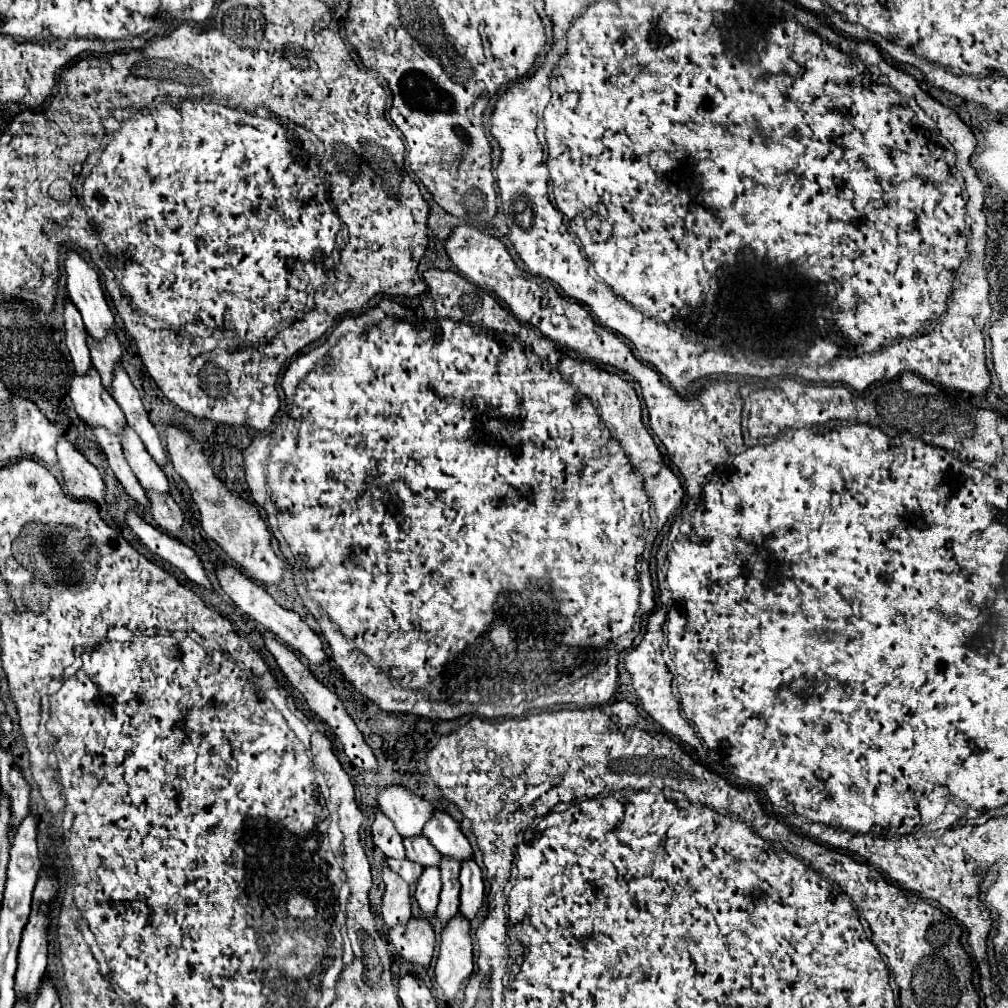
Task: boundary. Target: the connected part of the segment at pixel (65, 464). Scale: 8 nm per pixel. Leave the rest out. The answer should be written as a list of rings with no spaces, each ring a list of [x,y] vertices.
[[[59,438],[57,456],[59,456],[59,466],[63,470],[67,492],[79,500],[105,504],[107,486],[99,470],[65,438]]]

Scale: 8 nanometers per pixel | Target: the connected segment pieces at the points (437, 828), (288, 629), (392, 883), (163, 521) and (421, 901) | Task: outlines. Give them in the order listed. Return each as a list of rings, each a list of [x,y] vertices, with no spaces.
[[[435,812],[431,824],[423,830],[423,836],[437,848],[437,852],[459,864],[473,860],[473,850],[467,838],[461,834],[459,824],[445,812]]]
[[[217,562],[217,576],[219,576],[219,582],[221,582],[221,588],[231,596],[231,600],[251,618],[255,620],[259,626],[263,626],[267,632],[273,632],[283,644],[287,644],[291,650],[295,652],[301,652],[301,656],[309,662],[309,664],[323,664],[327,660],[327,654],[325,654],[325,648],[323,648],[323,642],[321,638],[301,620],[301,616],[297,612],[291,612],[291,610],[285,610],[281,608],[261,586],[257,586],[253,580],[249,580],[247,576],[243,576],[237,568],[231,568],[227,564],[221,564]]]
[[[385,864],[383,868],[383,882],[387,884],[385,894],[383,894],[383,904],[381,904],[381,920],[387,930],[407,924],[411,918],[411,900],[409,900],[409,886],[395,876],[395,872],[389,870]]]
[[[147,492],[151,500],[151,514],[159,528],[175,538],[181,538],[183,532],[183,514],[171,496],[159,496],[155,492]]]
[[[425,868],[423,876],[419,878],[419,884],[415,888],[415,900],[419,904],[419,912],[425,918],[431,918],[435,914],[435,908],[439,904],[439,890],[441,890],[441,878],[437,868]]]

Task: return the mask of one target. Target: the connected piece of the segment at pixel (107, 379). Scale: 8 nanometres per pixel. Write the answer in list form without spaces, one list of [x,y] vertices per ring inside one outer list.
[[[107,336],[107,340],[103,340],[103,344],[99,344],[89,338],[87,344],[91,350],[91,362],[93,362],[95,370],[99,372],[103,386],[107,388],[109,394],[113,394],[113,388],[111,388],[113,374],[115,374],[115,368],[123,362],[123,350],[121,350],[119,340],[115,336]]]

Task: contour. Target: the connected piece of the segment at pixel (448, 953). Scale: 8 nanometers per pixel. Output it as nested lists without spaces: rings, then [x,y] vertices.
[[[455,916],[449,928],[441,932],[439,958],[435,964],[435,980],[445,998],[455,1000],[461,986],[473,974],[473,944],[471,926],[463,916]]]

